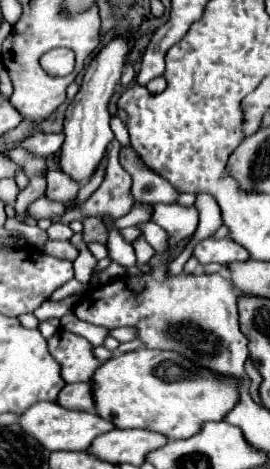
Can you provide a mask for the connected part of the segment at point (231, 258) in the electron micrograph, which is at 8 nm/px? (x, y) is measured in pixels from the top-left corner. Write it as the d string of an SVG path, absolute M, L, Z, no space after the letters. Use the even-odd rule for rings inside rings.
M206 238L194 248L194 256L200 260L200 264L208 264L208 262L228 264L250 258L248 250L244 250L244 246L236 244L232 238L224 238L224 240Z

